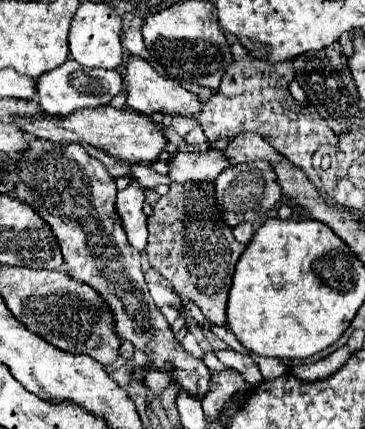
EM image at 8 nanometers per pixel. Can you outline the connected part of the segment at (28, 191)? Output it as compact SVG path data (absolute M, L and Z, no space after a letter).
M32 139L30 149L18 157L18 163L22 171L20 183L16 185L16 197L32 205L56 233L68 273L74 279L92 285L110 305L118 335L148 355L142 373L172 373L170 379L178 389L202 399L210 389L212 373L202 359L196 359L182 349L172 327L154 305L140 269L140 255L128 243L122 219L116 213L116 185L104 165L98 159L92 159L82 145L64 145L44 139Z

